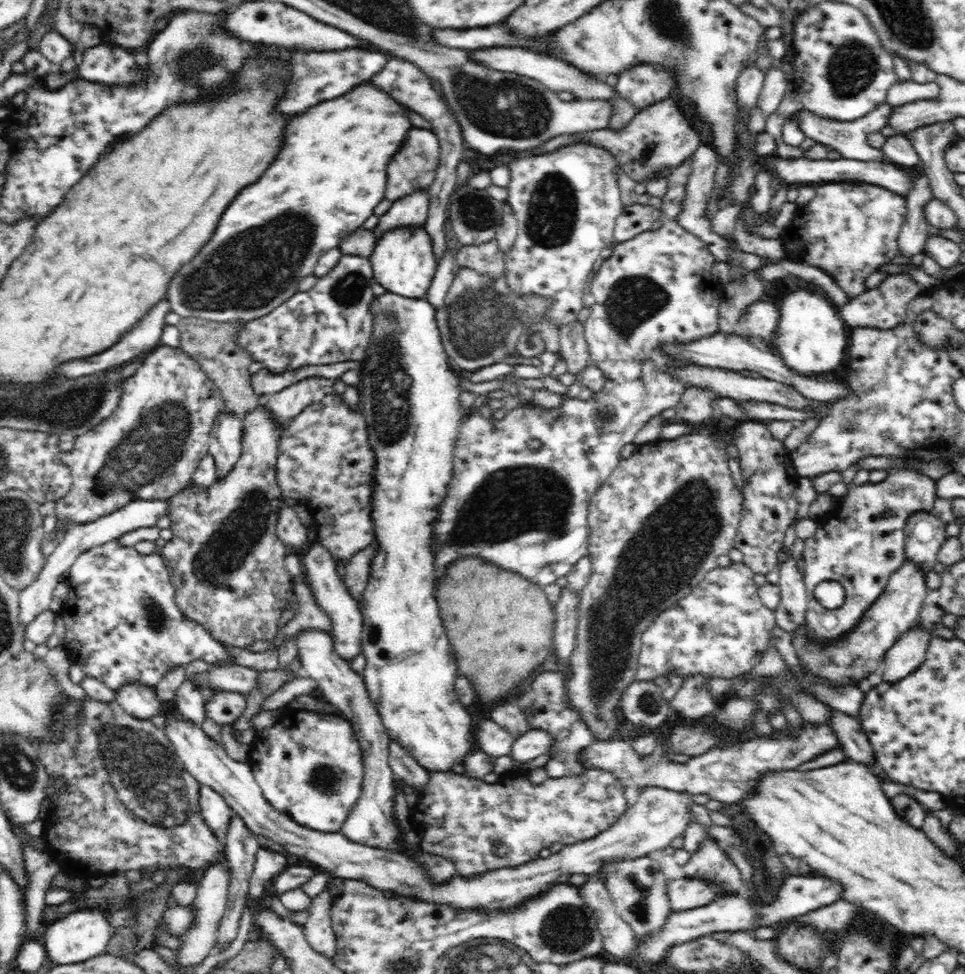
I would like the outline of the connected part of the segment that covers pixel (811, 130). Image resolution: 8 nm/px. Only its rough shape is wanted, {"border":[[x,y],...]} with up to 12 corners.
{"border":[[885,102],[852,122],[794,112],[806,136],[841,158],[885,163],[867,141],[888,126],[894,107]]}

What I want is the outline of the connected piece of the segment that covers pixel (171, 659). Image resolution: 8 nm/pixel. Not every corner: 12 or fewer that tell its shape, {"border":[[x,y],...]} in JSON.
{"border":[[80,554],[63,647],[115,693],[233,662],[180,612],[164,557]]}

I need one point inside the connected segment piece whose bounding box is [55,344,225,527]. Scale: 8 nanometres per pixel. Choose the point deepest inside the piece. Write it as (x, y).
(149, 448)

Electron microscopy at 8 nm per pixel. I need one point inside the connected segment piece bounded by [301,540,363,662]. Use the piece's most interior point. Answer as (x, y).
(320, 571)

